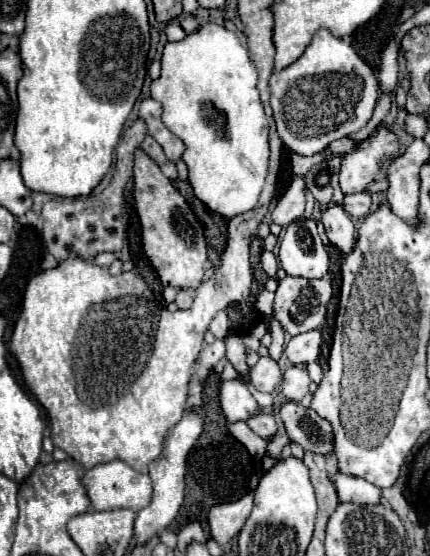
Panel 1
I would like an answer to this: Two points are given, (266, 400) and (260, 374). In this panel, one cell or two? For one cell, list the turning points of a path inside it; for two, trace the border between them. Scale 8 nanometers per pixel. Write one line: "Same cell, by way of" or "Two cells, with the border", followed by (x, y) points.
Two cells, with the border (248, 381), (257, 390), (259, 390), (259, 392), (274, 394)

